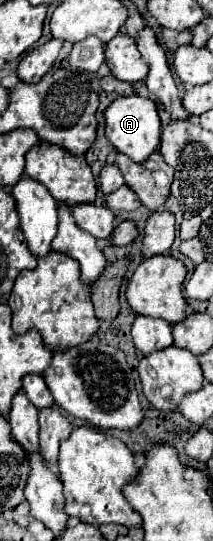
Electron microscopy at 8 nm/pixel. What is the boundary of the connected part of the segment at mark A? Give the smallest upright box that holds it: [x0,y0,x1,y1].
[103,93,161,163]

